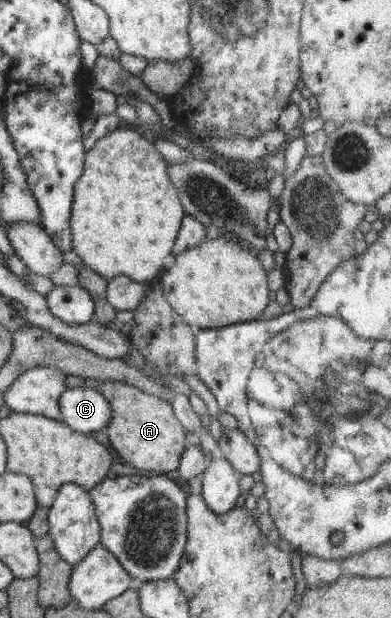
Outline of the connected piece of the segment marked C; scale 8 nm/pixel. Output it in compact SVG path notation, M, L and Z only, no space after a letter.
M97 388L66 389L59 398L62 420L72 429L91 434L101 431L111 419L110 403Z

